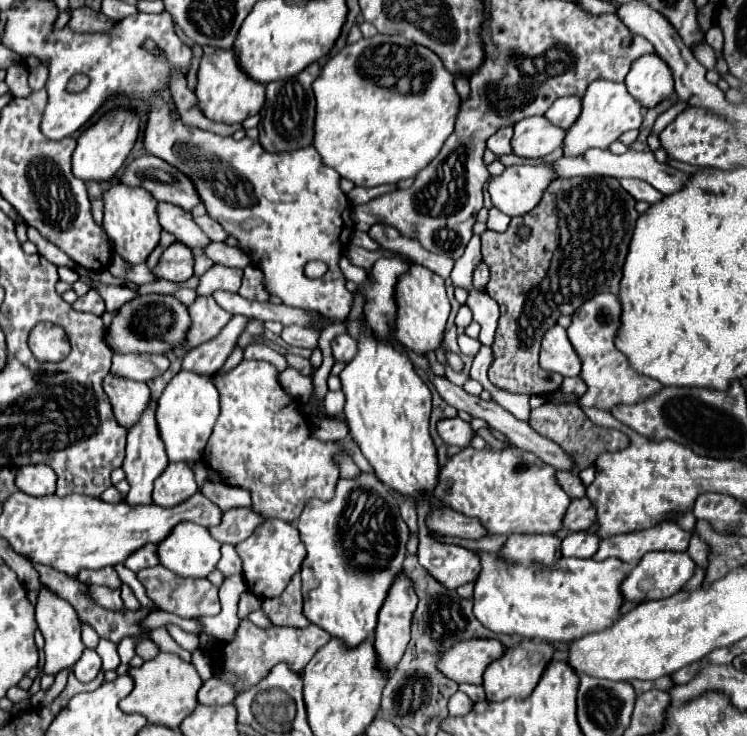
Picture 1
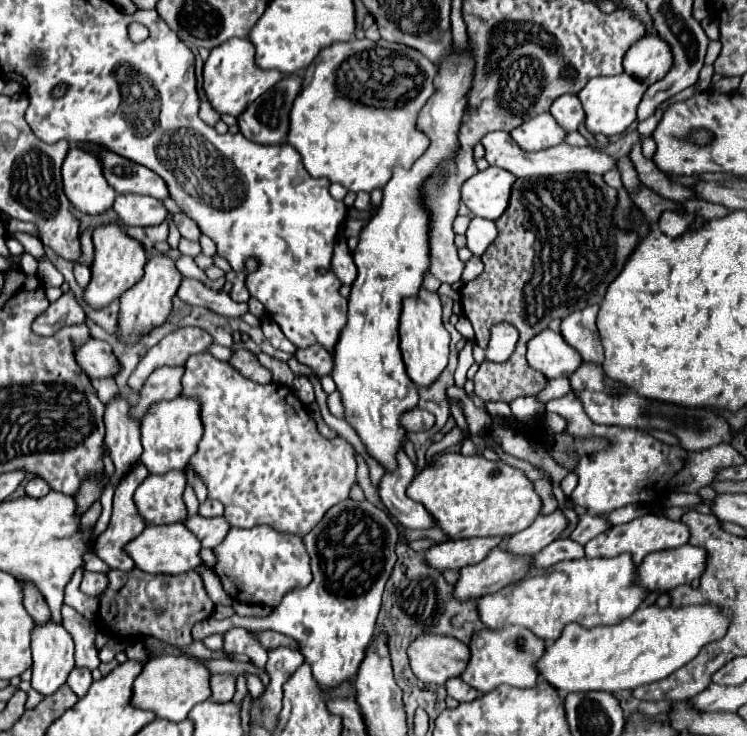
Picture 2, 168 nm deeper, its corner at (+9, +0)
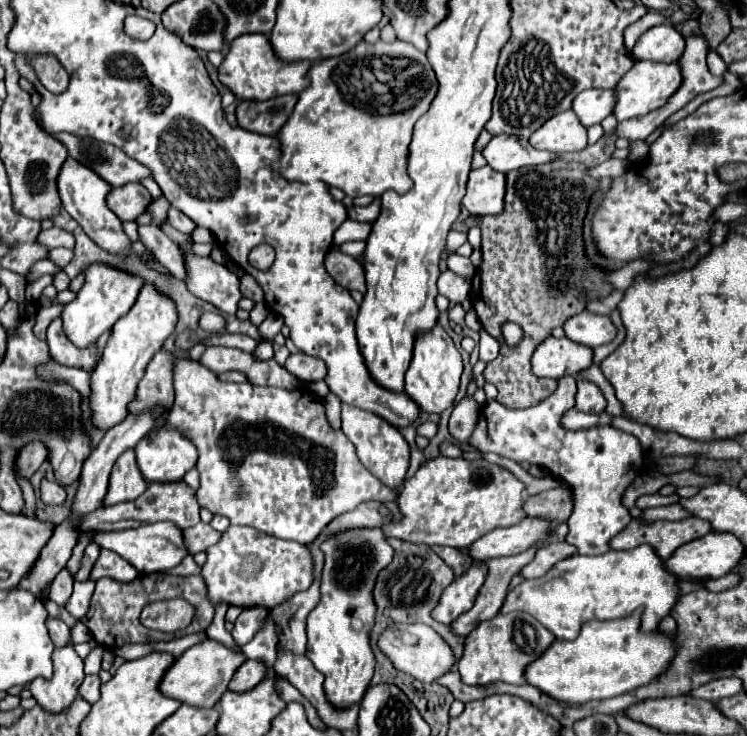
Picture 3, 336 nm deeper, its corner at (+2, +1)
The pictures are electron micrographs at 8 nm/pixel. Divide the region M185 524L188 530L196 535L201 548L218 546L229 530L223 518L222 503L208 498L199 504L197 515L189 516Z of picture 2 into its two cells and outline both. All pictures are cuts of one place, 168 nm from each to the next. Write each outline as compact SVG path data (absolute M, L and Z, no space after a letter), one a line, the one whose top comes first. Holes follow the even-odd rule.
M206 499L204 503L199 504L198 516L210 518L210 517L221 517L223 516L222 503Z
M197 515L189 516L185 521L186 527L196 535L201 548L213 548L222 543L229 530L226 520L221 517L202 517Z

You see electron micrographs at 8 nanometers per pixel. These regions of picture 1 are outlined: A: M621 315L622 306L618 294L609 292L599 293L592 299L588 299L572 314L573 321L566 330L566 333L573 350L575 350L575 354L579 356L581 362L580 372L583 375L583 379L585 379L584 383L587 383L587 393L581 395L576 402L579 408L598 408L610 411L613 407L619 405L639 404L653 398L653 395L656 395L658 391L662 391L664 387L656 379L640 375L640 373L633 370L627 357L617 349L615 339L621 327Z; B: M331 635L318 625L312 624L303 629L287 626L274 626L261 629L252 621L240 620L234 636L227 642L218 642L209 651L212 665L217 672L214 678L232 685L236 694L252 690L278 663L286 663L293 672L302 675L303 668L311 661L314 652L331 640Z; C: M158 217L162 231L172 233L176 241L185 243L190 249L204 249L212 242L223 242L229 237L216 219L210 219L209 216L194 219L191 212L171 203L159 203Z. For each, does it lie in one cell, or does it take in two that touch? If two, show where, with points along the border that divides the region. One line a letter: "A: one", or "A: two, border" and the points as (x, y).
A: one
B: one
C: two, border (195, 219), (194, 221), (211, 242)

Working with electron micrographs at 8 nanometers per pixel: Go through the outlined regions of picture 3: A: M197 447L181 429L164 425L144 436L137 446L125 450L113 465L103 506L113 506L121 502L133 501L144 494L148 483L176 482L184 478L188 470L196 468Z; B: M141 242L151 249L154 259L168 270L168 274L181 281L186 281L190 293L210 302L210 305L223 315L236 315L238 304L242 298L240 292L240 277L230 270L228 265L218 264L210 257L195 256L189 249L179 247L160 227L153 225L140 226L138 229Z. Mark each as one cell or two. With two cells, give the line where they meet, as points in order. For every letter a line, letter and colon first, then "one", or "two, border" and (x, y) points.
A: two, border (134, 449), (137, 467), (147, 483)
B: two, border (185, 249), (183, 251), (183, 258), (186, 280)

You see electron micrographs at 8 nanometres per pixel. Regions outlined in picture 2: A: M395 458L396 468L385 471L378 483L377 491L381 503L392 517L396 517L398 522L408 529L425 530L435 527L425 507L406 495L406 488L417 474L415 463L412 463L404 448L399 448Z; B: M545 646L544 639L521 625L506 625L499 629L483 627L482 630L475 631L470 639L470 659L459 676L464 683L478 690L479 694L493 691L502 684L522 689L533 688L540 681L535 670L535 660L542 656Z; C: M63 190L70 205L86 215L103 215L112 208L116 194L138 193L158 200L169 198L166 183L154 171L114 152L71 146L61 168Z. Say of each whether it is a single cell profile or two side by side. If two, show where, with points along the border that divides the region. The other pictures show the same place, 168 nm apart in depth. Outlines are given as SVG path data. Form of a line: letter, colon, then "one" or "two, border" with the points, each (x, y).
A: one
B: one
C: two, border (87, 151), (98, 159), (103, 177), (116, 193)

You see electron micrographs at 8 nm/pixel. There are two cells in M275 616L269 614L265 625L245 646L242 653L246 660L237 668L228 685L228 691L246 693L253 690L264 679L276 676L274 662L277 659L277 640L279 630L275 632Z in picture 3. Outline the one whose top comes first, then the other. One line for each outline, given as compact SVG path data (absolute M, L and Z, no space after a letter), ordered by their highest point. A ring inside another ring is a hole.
M269 614L265 621L265 625L253 637L253 639L245 646L242 646L242 653L245 654L246 659L258 660L264 663L265 677L276 676L274 670L274 662L277 659L277 640L279 637L279 630L275 632L275 616Z
M246 659L236 673L233 674L228 685L228 691L233 693L246 693L253 690L264 680L265 666L258 660Z

